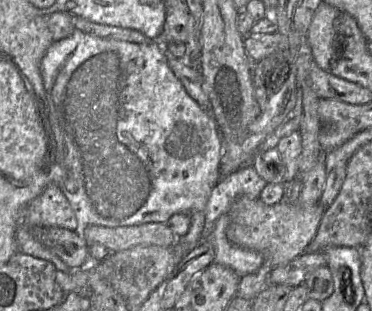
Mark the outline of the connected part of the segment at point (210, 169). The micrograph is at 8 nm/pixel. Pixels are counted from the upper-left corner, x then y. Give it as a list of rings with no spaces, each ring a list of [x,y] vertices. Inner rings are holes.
[[[75,29],[74,32],[61,40],[53,41],[46,51],[40,71],[47,95],[50,96],[58,115],[60,128],[64,136],[66,156],[64,169],[65,180],[56,185],[64,193],[76,216],[78,224],[99,225],[104,227],[132,226],[151,222],[165,223],[172,215],[187,213],[191,217],[188,233],[177,239],[187,253],[201,242],[201,233],[205,222],[205,209],[213,188],[219,182],[219,164],[222,155],[222,137],[212,116],[192,99],[182,83],[174,75],[165,55],[165,45],[157,40],[149,43],[130,43],[91,36]]]

